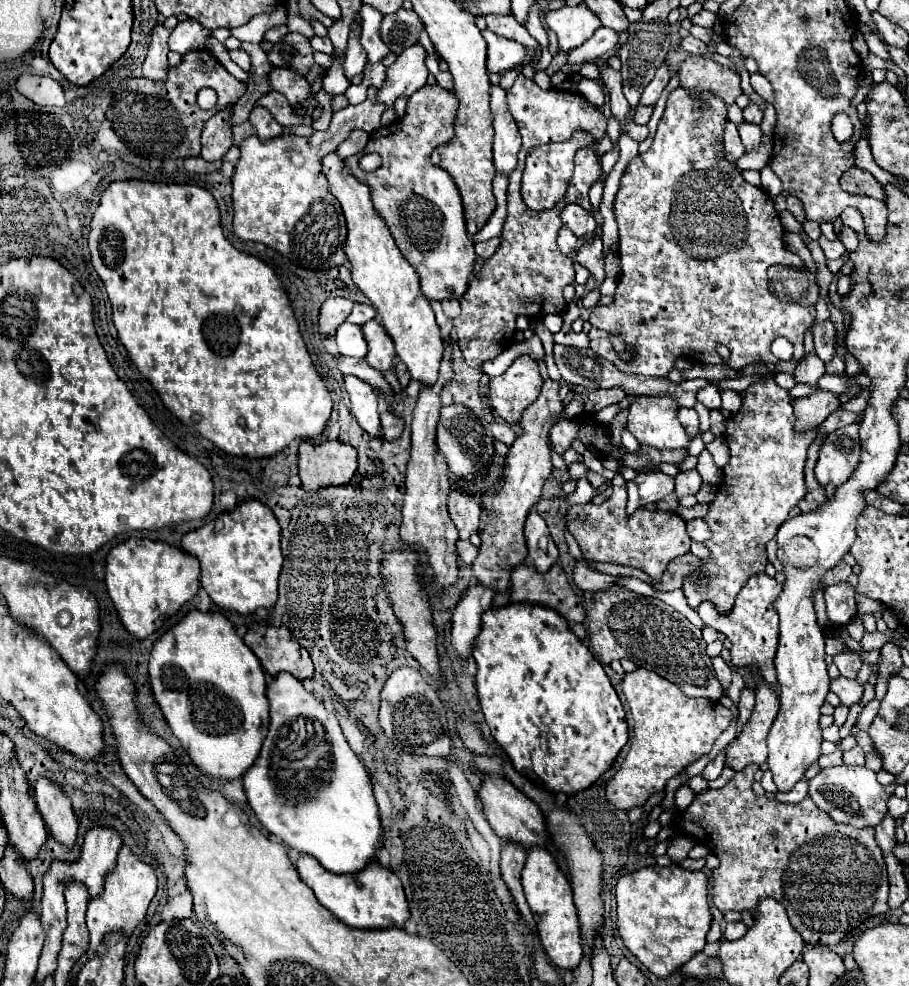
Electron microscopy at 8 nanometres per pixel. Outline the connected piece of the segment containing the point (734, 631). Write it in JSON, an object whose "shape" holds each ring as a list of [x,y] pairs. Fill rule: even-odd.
{"shape":[[[758,573],[756,577],[750,577],[744,589],[738,593],[734,609],[728,615],[718,615],[712,603],[702,603],[698,607],[698,615],[702,617],[702,621],[712,629],[724,633],[732,641],[730,663],[738,669],[752,669],[754,673],[758,669],[758,677],[768,685],[774,685],[776,681],[772,663],[778,647],[779,616],[774,609],[774,601],[780,593],[782,585],[776,579],[768,577],[766,573]]]}

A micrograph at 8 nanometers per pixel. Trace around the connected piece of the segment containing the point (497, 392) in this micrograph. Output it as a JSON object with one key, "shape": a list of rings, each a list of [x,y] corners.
{"shape":[[[528,355],[518,357],[506,373],[490,379],[488,397],[494,411],[510,425],[520,423],[522,413],[532,405],[542,389],[542,377],[538,365]]]}

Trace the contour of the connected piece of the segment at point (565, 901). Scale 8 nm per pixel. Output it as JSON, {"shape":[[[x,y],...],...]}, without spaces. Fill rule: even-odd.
{"shape":[[[546,847],[528,849],[528,857],[522,869],[522,887],[532,909],[540,943],[556,967],[576,969],[582,959],[582,941],[578,929],[578,915],[572,899],[572,887],[552,853]]]}

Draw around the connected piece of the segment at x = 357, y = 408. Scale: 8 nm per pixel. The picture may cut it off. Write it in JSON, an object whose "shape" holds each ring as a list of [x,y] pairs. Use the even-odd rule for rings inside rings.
{"shape":[[[346,375],[344,377],[344,387],[350,395],[350,411],[356,417],[356,421],[360,423],[360,427],[372,435],[372,437],[380,437],[380,415],[378,415],[378,399],[376,393],[372,389],[372,385],[368,385],[366,381],[360,381],[358,377]]]}

